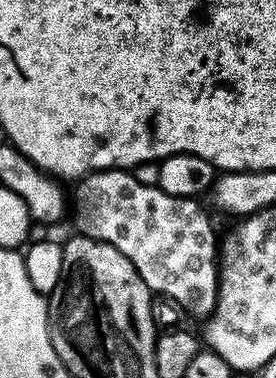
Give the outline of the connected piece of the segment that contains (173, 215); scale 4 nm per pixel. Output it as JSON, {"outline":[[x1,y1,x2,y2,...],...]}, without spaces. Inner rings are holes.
{"outline":[[117,168,115,170,97,170,91,174,83,175,75,183,76,199,71,199,70,214,76,217,76,226,81,235,86,238,93,238,99,242,110,244,114,248,118,248,118,252,122,252,122,256,126,256,126,260,130,260,130,264,134,264,134,268,138,272,138,276,142,276,142,280,147,284,148,289,152,291,153,295,163,296,174,300,181,308,189,315,192,314,199,320,207,319,211,314,212,309,216,307,216,300,218,297,218,238,216,242,216,230,212,227,212,222,208,219,208,214,199,205,201,204,194,198,179,198,178,196,170,196,166,192,160,190,159,185,147,186,136,179,135,173,129,172,124,168]]}

